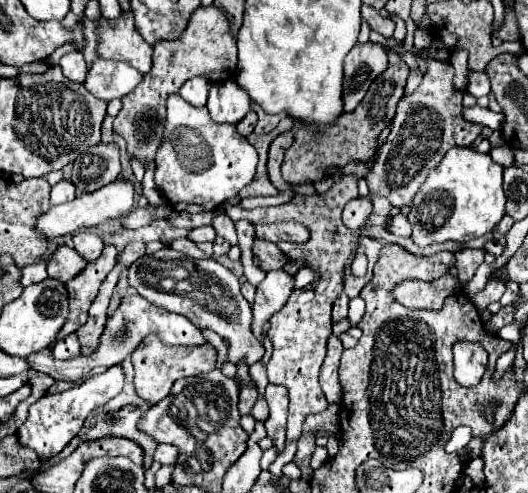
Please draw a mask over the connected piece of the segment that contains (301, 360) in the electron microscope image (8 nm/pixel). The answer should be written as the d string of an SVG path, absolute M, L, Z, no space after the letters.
M346 174L334 186L324 192L324 194L312 194L312 196L300 196L294 194L294 198L282 206L274 208L254 208L254 210L244 210L238 204L226 206L224 212L228 216L244 216L252 224L274 224L274 222L284 222L284 220L294 220L310 230L310 240L304 244L292 244L292 242L278 242L278 248L290 258L302 258L310 268L322 274L322 278L302 290L294 290L290 294L290 300L278 310L272 318L270 324L272 328L268 330L268 336L272 340L274 352L268 364L268 380L272 384L282 384L288 388L290 394L290 406L288 406L288 424L286 424L286 442L296 442L302 434L302 424L308 414L322 412L328 402L322 394L322 388L318 384L318 372L324 362L326 354L326 338L332 334L332 318L330 310L338 294L342 292L342 270L344 264L348 262L352 250L356 248L356 240L360 238L358 232L350 230L342 222L342 210L346 202L358 198L358 176Z

